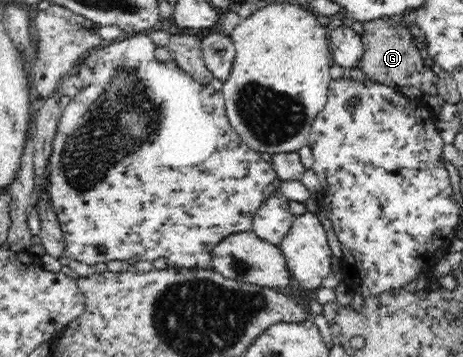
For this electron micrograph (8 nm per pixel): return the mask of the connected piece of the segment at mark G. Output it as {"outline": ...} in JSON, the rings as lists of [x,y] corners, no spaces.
{"outline":[[[380,18],[375,21],[366,21],[364,35],[361,36],[364,54],[358,66],[370,80],[395,88],[413,87],[422,92],[424,97],[438,95],[438,77],[429,64],[422,60],[420,51],[416,47],[417,40],[413,32],[396,25],[391,18]]]}

